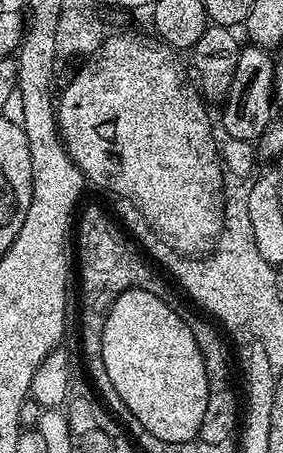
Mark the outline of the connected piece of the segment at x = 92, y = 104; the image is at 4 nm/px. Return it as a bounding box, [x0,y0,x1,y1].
[56,31,225,257]

